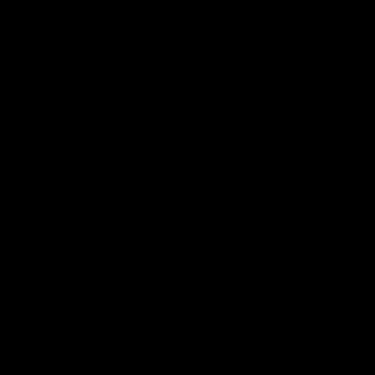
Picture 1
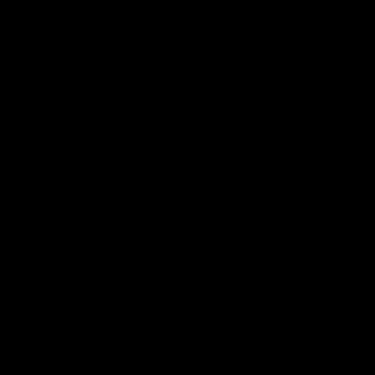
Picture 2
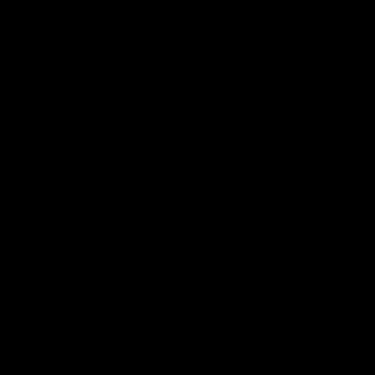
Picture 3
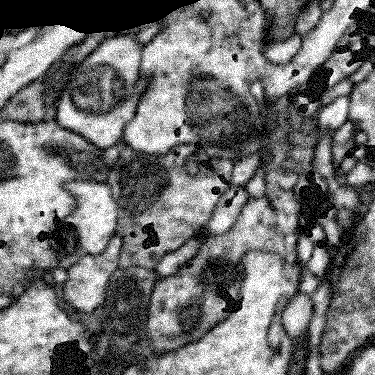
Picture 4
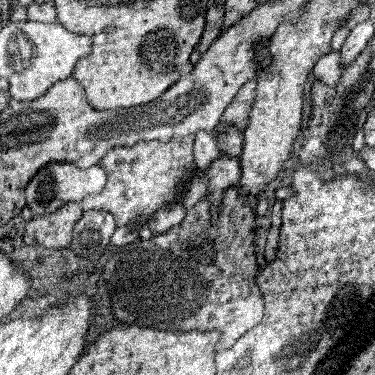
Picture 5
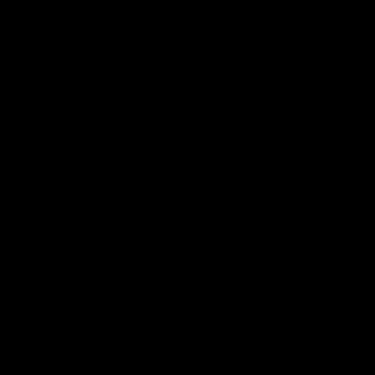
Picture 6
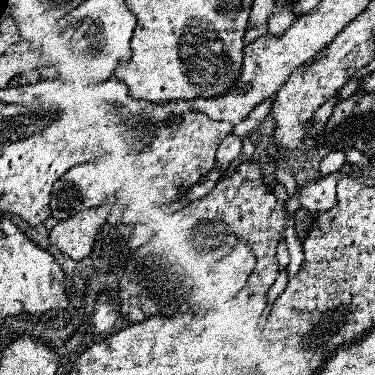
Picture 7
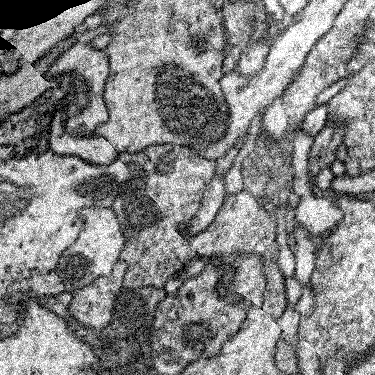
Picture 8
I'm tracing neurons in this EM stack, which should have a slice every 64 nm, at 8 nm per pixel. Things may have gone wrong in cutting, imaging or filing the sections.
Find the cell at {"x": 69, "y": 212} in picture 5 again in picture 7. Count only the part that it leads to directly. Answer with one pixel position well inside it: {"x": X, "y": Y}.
{"x": 76, "y": 238}

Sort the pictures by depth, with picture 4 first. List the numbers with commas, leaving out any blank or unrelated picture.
4, 8, 7, 5

